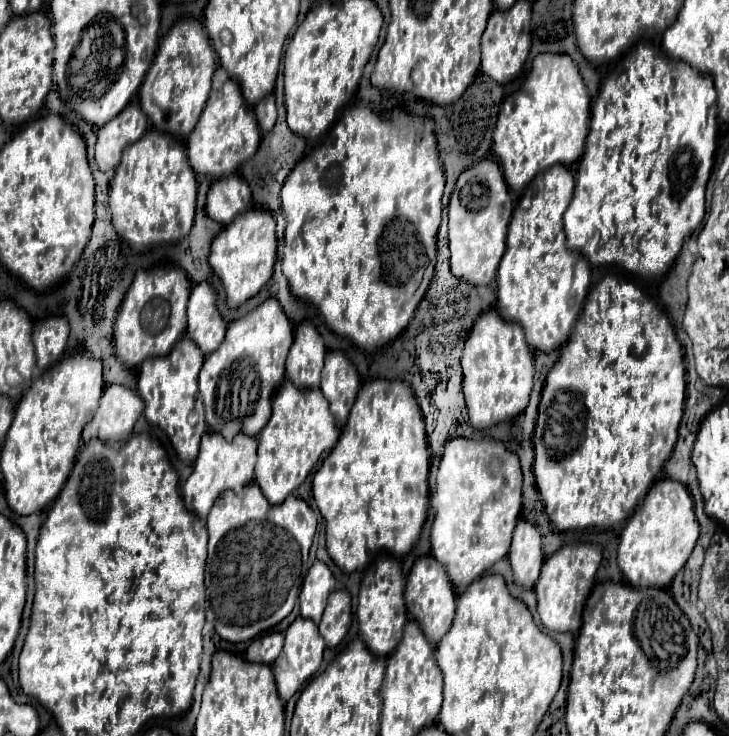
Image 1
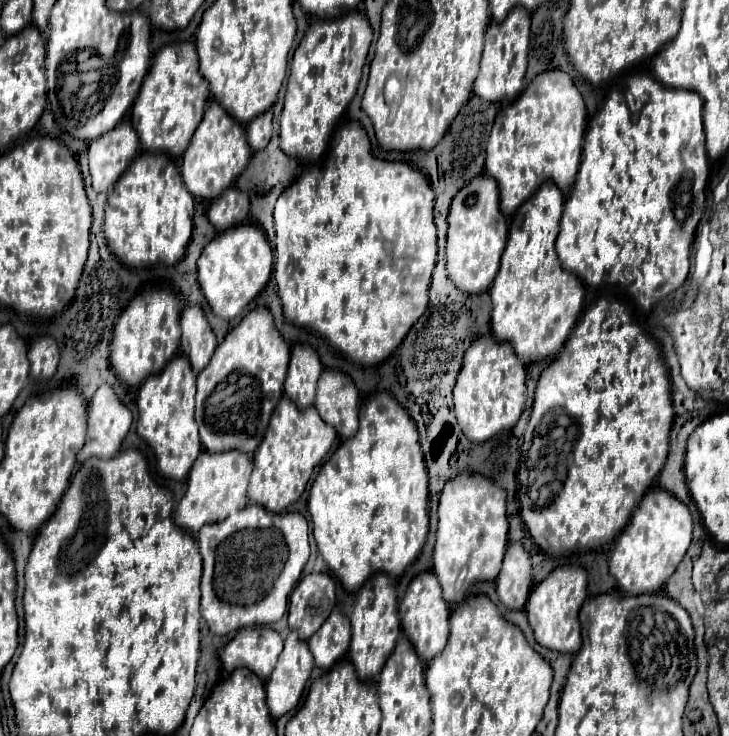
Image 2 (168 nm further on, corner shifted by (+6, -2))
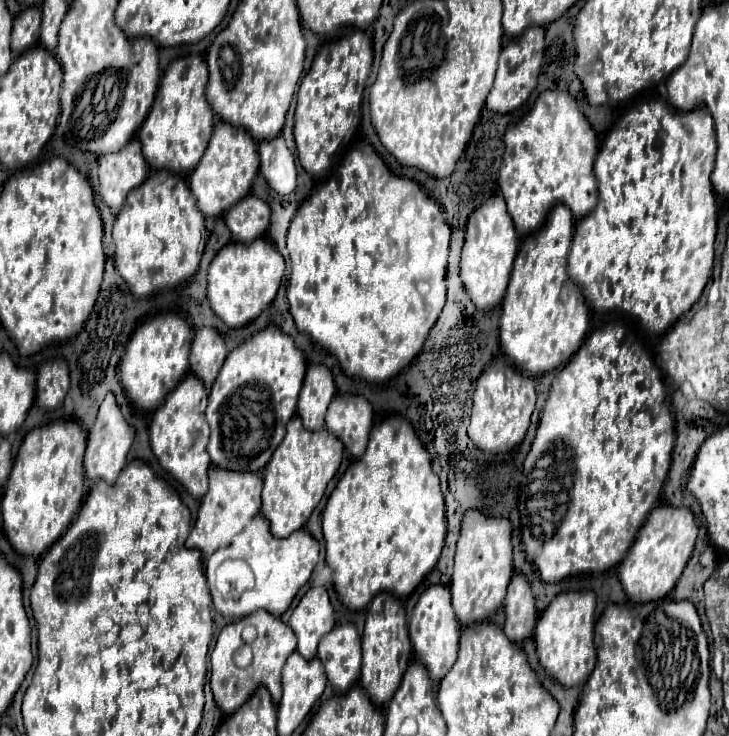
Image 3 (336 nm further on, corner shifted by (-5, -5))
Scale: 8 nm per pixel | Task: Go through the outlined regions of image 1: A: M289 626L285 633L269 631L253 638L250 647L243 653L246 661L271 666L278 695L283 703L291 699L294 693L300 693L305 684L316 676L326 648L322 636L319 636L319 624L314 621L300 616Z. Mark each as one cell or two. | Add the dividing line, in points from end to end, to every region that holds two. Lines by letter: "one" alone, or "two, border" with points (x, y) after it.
A: two, border (284, 633), (281, 651), (271, 666)

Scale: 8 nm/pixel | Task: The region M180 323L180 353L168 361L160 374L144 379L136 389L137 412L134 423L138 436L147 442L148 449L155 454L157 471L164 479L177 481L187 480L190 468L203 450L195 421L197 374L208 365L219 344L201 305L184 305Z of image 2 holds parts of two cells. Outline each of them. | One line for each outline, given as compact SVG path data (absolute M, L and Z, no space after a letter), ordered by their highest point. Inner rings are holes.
M198 304L183 306L181 311L181 341L179 350L189 359L194 373L199 374L210 362L219 344L208 318Z
M181 353L170 359L160 374L144 379L135 391L135 431L155 454L157 471L164 479L187 480L190 468L203 450L195 421L196 392L197 373L194 373L189 359Z

